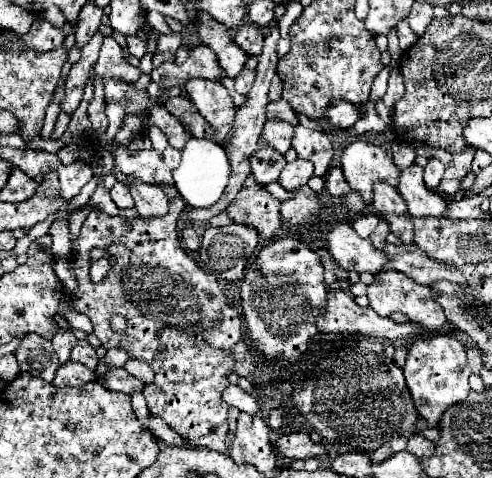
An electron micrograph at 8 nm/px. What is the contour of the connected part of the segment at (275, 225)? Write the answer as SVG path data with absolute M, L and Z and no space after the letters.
M252 176L244 180L242 190L234 198L234 202L226 208L226 212L232 216L236 224L254 226L258 234L266 240L276 236L280 232L280 200L276 200L272 194L264 190L264 186L258 186Z

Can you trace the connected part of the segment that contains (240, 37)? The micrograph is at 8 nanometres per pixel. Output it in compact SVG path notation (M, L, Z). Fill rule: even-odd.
M242 24L238 28L238 32L234 34L236 46L242 48L248 56L260 56L260 52L262 52L262 40L264 40L264 34L254 24Z

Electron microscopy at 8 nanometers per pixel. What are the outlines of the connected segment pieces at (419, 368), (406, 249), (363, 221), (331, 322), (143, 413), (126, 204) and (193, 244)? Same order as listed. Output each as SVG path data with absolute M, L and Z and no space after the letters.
M436 334L430 340L414 340L402 370L406 376L406 386L410 388L410 394L414 398L416 410L428 422L428 426L438 426L444 410L454 402L462 402L470 392L470 368L466 362L464 344L450 334Z
M384 244L382 250L388 256L388 262L384 264L382 270L394 268L424 286L430 286L436 280L450 280L450 282L462 284L462 274L458 274L456 270L450 270L450 266L446 264L426 258L426 254L422 254L422 250L418 250L418 246L414 244L400 244L400 246Z
M364 214L364 216L358 216L358 218L352 222L352 228L354 228L354 232L356 232L360 238L368 238L368 236L374 232L374 228L376 228L378 222L380 222L378 216L374 216L374 214Z
M344 290L328 292L326 308L320 310L316 326L320 332L362 332L386 340L410 338L422 332L418 324L396 324L390 318L378 316L372 308L360 308Z
M132 392L132 408L134 408L134 414L138 414L142 426L148 426L146 424L148 406L146 406L146 400L144 400L144 394L142 392Z
M116 182L116 184L114 184L114 188L110 190L110 196L112 196L112 200L114 200L114 204L116 204L118 208L132 208L132 206L134 206L134 200L132 200L132 196L130 196L128 186L124 186L122 182Z
M184 228L182 230L182 242L184 242L184 248L186 250L190 250L190 252L194 252L194 250L198 250L198 246L200 246L200 236L194 232L194 228Z

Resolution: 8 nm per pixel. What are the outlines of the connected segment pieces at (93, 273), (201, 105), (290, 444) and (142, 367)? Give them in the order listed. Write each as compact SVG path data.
M106 258L96 260L96 262L92 264L92 268L90 268L90 278L92 278L92 282L100 282L100 280L106 276L106 270L108 270L108 260L106 260Z
M192 78L184 84L184 88L198 112L216 128L218 134L212 140L222 144L226 138L230 138L230 132L234 132L236 110L228 90L218 82L204 78Z
M292 432L284 434L276 440L276 448L282 456L290 460L298 458L314 458L326 454L326 448L322 444L314 444L306 432Z
M130 358L130 360L124 364L124 368L128 370L128 374L132 374L132 376L134 376L134 378L138 378L138 380L142 380L144 384L152 382L152 378L154 378L152 368L150 368L146 362L142 362L142 360Z

